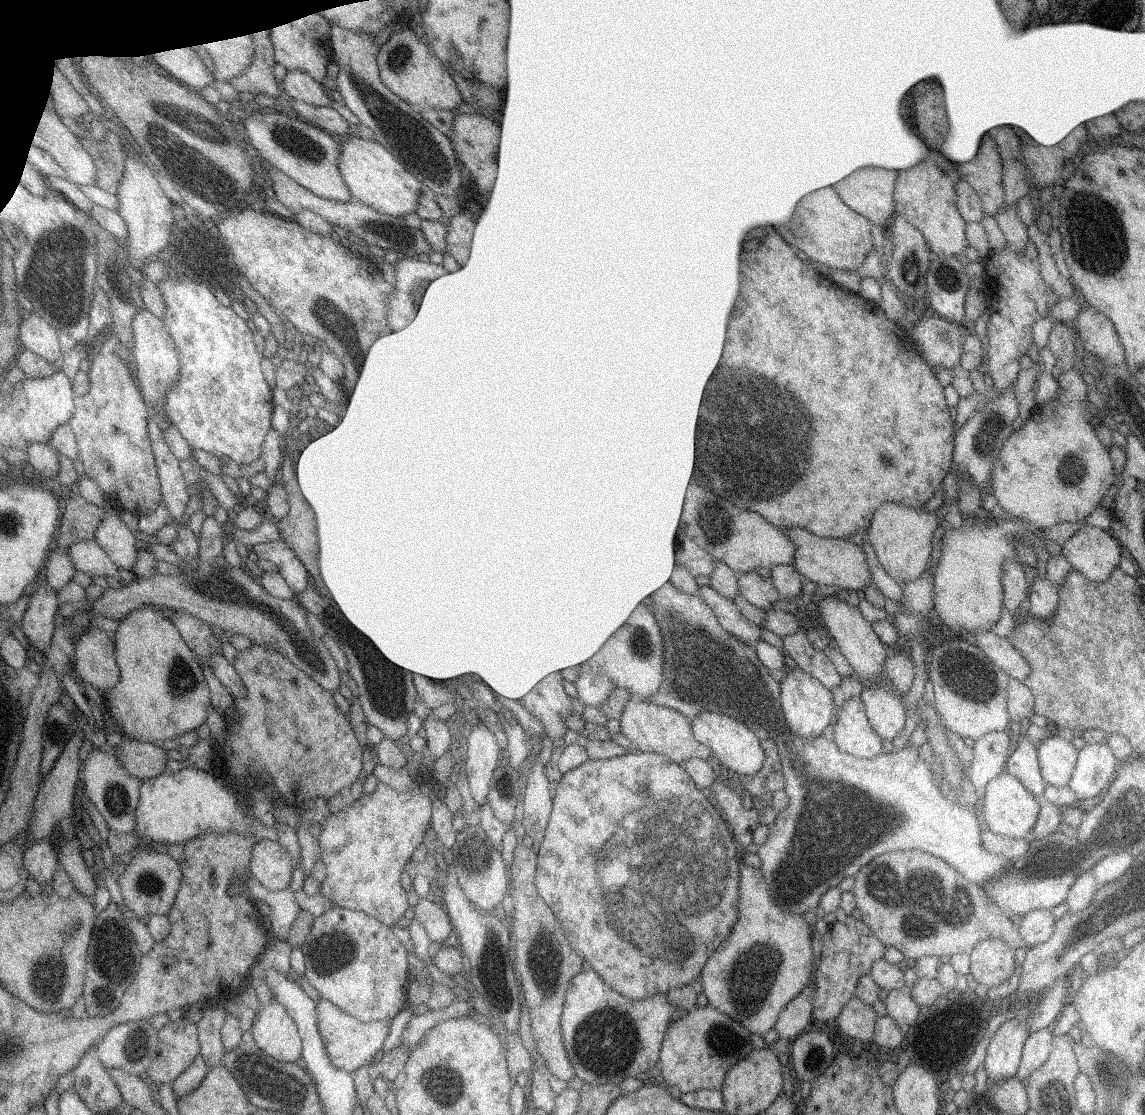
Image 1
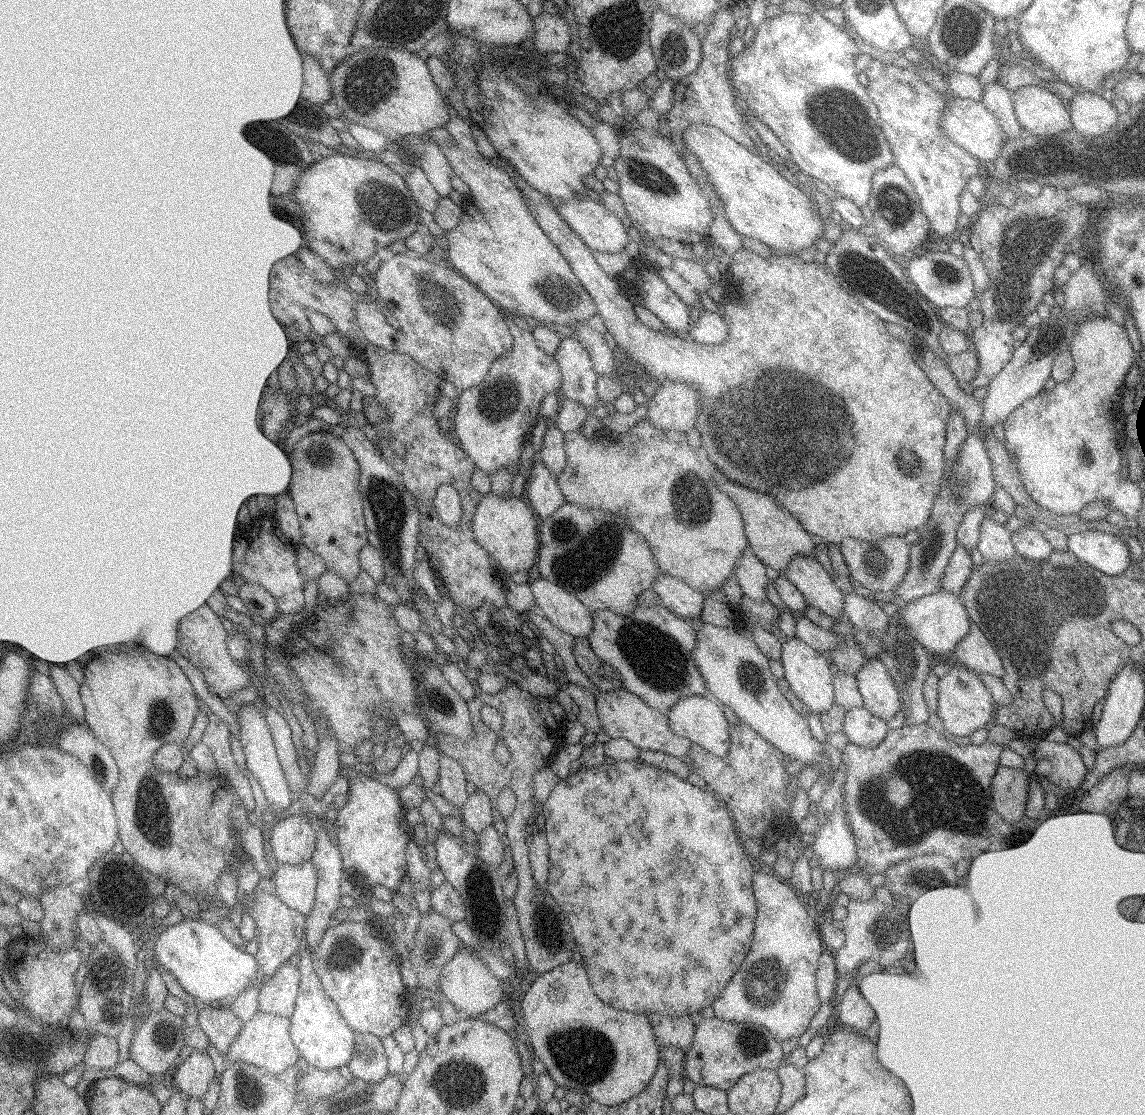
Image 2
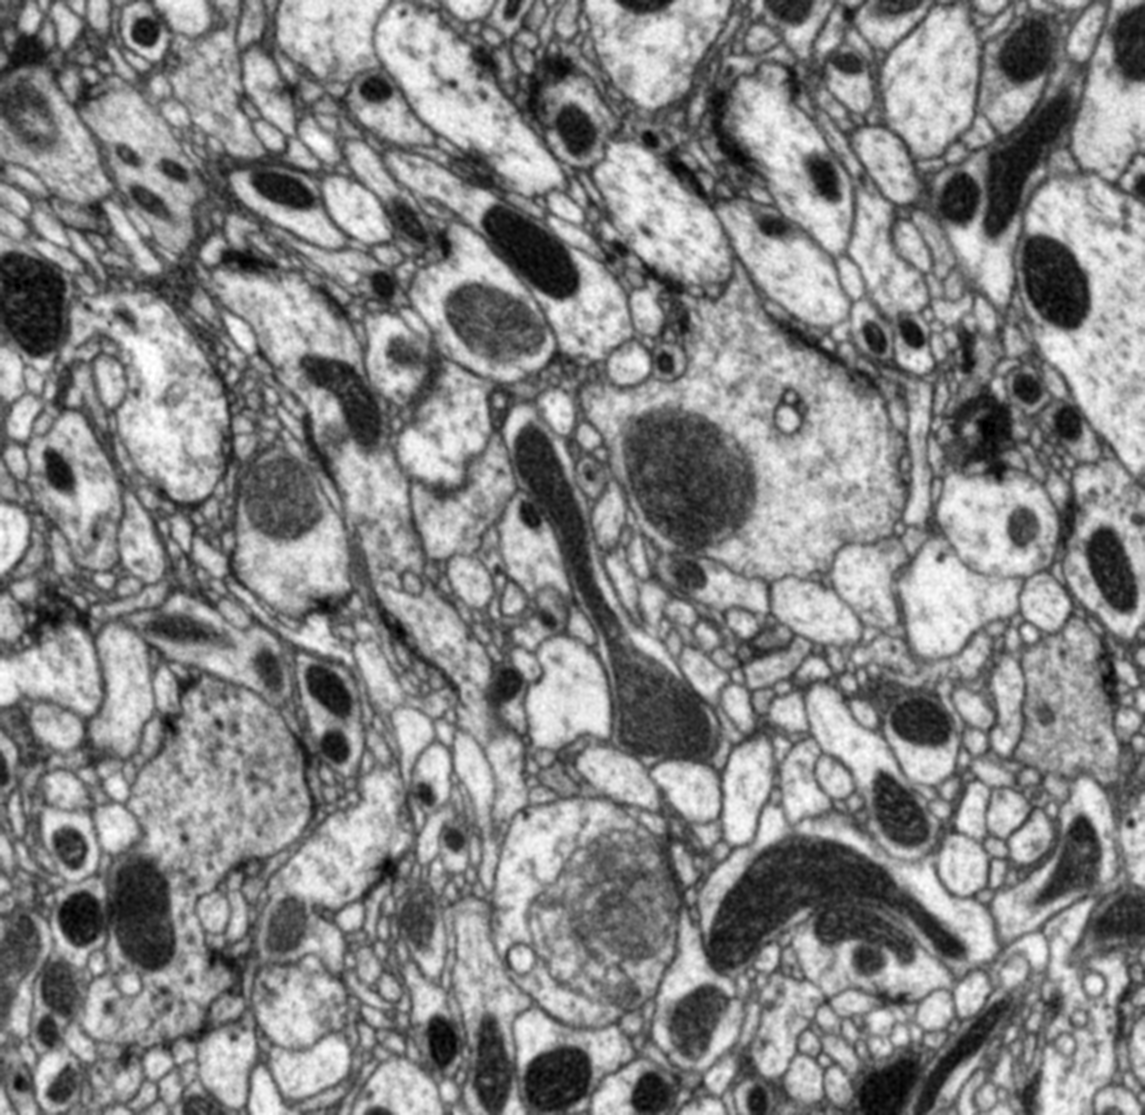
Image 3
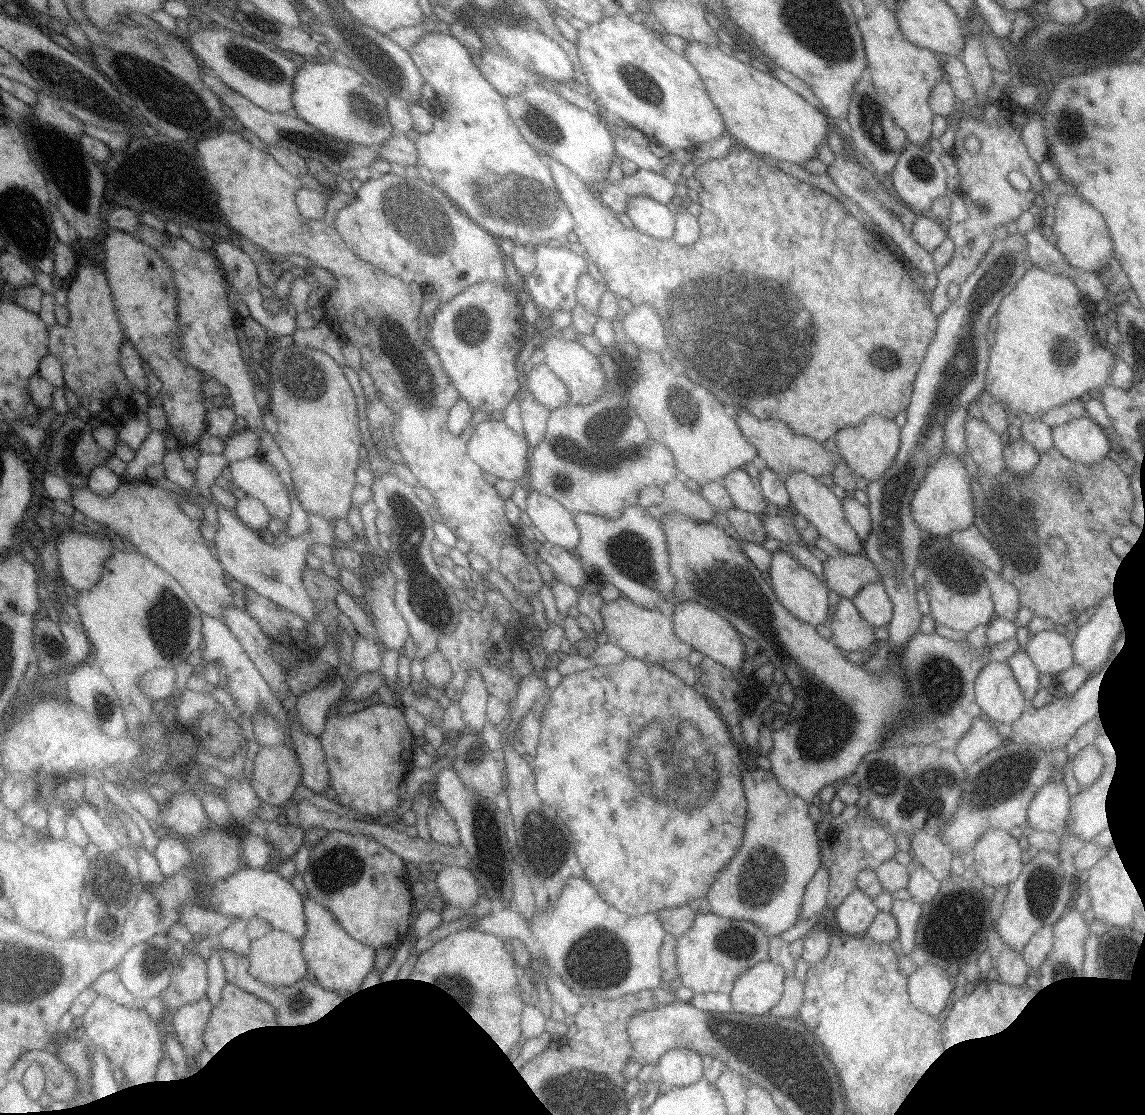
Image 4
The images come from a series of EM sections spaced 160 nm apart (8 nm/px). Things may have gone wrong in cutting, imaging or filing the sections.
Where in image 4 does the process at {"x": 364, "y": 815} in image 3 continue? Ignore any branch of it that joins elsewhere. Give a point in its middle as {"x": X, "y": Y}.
{"x": 370, "y": 752}

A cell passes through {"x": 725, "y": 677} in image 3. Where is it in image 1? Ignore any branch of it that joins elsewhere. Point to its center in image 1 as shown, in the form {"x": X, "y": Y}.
{"x": 730, "y": 618}

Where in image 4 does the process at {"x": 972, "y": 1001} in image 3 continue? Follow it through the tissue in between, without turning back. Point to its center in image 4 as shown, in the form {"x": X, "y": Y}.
{"x": 1050, "y": 806}

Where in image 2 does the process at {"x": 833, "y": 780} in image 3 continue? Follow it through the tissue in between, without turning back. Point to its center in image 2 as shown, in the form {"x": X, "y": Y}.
{"x": 878, "y": 692}

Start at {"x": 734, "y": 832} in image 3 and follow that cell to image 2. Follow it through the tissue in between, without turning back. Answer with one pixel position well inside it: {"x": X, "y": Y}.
{"x": 806, "y": 672}

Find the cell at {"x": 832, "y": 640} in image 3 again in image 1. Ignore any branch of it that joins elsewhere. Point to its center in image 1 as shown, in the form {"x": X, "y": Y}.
{"x": 833, "y": 562}

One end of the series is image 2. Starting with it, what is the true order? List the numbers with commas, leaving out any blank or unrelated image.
2, 4, 1, 3

